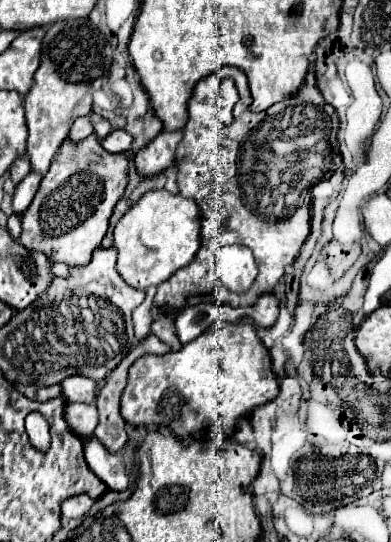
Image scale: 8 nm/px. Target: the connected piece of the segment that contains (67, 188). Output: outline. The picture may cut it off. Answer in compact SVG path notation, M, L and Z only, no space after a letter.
M96 134L82 142L64 140L50 170L42 178L32 204L22 212L20 242L28 250L44 252L52 262L70 266L88 264L92 250L100 246L108 230L108 220L116 202L128 186L130 156L130 152L106 152Z

